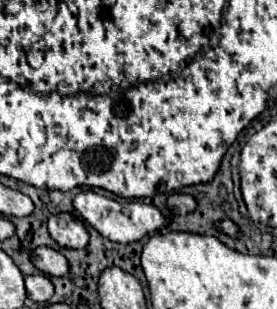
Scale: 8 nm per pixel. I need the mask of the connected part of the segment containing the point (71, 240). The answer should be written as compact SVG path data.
M56 214L48 220L48 232L62 248L84 248L88 244L88 232L84 222L74 214Z

